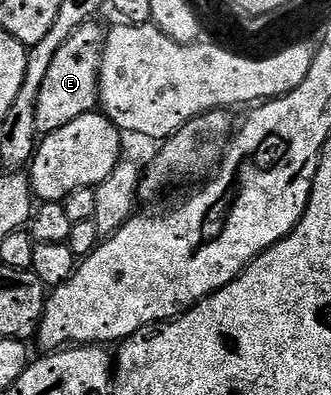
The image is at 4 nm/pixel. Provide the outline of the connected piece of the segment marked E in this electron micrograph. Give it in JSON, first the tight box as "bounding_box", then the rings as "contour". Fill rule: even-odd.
{"bounding_box":[35,23,105,134],"contour":[[[90,23],[79,27],[63,47],[59,47],[59,55],[51,59],[51,68],[47,71],[47,76],[43,79],[43,87],[39,87],[39,99],[35,103],[35,123],[38,134],[54,133],[59,131],[59,127],[67,127],[71,119],[79,119],[79,115],[92,113],[99,105],[99,82],[101,79],[101,52],[105,46],[104,28],[100,29],[97,23]]]}

